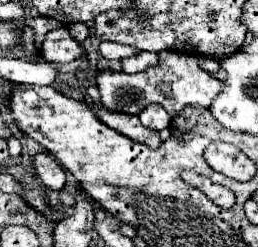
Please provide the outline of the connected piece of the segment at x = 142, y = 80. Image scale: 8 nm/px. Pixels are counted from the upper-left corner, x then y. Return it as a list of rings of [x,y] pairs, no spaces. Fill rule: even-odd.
[[[162,51],[158,53],[158,65],[152,69],[144,69],[144,73],[128,75],[128,73],[116,73],[116,71],[100,71],[96,77],[96,87],[100,91],[100,103],[108,111],[120,111],[128,115],[138,115],[148,105],[156,103],[162,105],[170,117],[176,117],[182,109],[198,107],[208,109],[212,99],[220,93],[222,81],[218,81],[214,75],[202,71],[198,67],[198,59],[186,53],[170,53]]]

